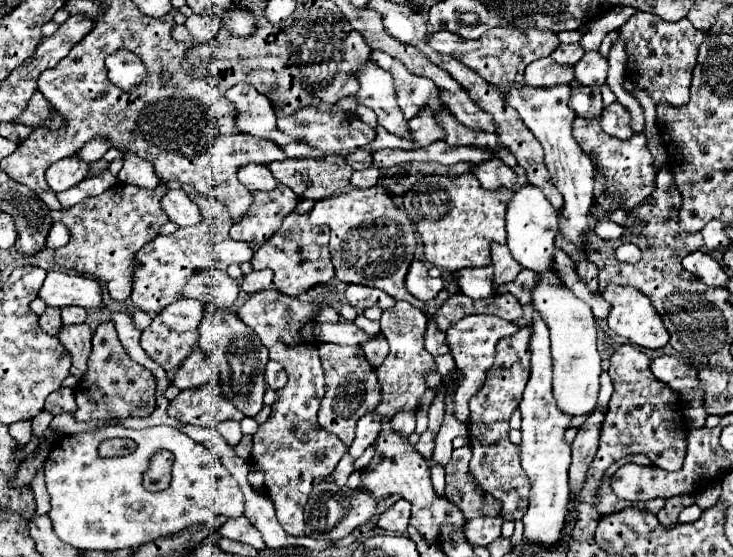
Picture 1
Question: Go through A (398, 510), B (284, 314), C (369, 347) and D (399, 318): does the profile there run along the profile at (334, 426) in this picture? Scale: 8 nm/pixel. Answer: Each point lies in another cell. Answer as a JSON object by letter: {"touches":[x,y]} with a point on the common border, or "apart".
{"A":"apart","B":{"touches":[321,402]},"C":{"touches":[366,357]},"D":{"touches":[370,411]}}

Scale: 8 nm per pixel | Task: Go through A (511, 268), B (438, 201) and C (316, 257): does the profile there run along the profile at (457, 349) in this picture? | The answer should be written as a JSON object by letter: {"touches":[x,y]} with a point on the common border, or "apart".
{"A":"apart","B":"apart","C":"apart"}

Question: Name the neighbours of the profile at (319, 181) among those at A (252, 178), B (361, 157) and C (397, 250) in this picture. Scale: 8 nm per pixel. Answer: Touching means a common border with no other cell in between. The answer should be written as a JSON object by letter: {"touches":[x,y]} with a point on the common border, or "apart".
{"A":{"touches":[272,174]},"B":{"touches":[348,163]},"C":{"touches":[332,195]}}

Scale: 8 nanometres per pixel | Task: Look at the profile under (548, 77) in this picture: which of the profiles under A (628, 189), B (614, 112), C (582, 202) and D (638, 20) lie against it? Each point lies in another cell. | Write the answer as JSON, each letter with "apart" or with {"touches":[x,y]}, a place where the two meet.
{"A":"apart","B":"apart","C":{"touches":[546,86]},"D":"apart"}

